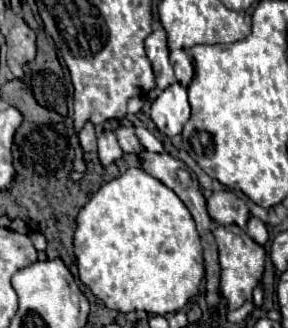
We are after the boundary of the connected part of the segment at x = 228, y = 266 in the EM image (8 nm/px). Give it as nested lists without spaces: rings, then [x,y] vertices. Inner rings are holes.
[[[218,225],[212,233],[220,255],[220,293],[228,301],[230,309],[238,309],[246,301],[252,301],[252,291],[262,281],[266,253],[238,225]]]

